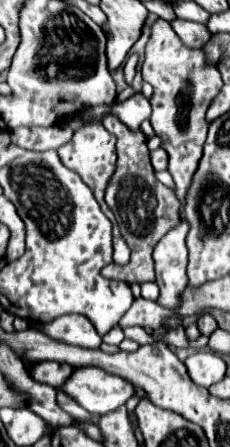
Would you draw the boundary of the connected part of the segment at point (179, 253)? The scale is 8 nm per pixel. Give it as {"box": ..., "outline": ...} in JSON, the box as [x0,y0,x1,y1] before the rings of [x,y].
{"box":[154,214,190,308],"outline":[[[180,214],[180,224],[174,226],[170,232],[154,248],[154,262],[156,262],[156,284],[160,286],[158,304],[166,304],[166,308],[176,308],[180,300],[180,292],[188,284],[186,266],[188,266],[188,248],[186,248],[186,234],[190,226]]]}

